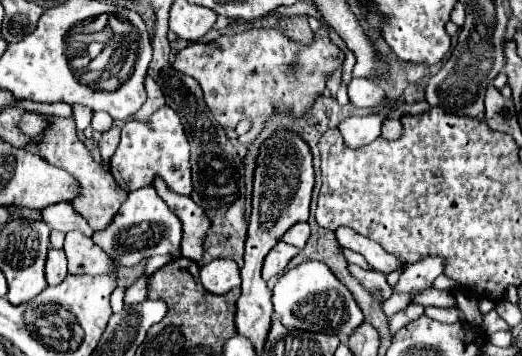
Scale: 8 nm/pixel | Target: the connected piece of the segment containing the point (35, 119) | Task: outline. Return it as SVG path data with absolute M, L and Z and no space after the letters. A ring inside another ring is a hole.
M26 110L24 112L24 118L20 122L20 128L24 130L24 134L28 138L36 138L38 134L44 132L44 128L48 130L50 126L50 118L46 114L40 114L40 112L32 112L32 110Z

